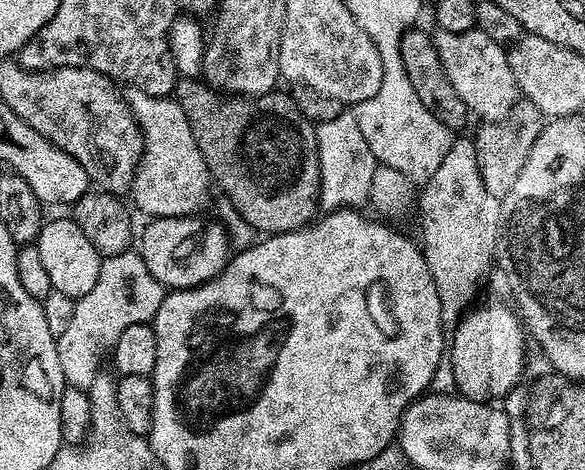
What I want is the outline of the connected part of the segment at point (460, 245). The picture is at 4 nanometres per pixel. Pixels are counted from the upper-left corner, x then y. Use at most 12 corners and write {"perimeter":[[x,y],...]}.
{"perimeter":[[456,138],[422,184],[421,250],[454,325],[493,267],[501,203]]}

